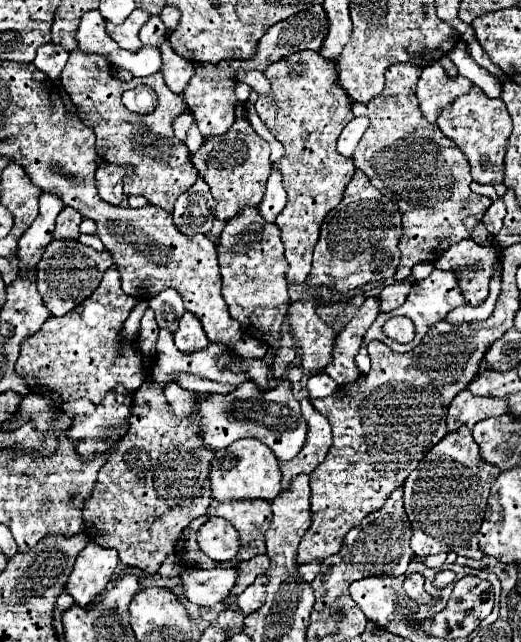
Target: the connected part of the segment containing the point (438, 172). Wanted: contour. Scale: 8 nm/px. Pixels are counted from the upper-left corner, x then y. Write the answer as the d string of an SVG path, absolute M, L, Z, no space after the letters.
M396 62L386 70L386 86L382 92L386 100L352 104L356 116L364 114L372 120L354 150L354 166L360 168L370 178L372 186L384 192L384 196L388 196L402 212L404 232L398 244L402 258L394 280L408 278L414 264L438 260L444 248L450 248L464 238L472 238L484 246L492 244L492 234L482 222L472 232L462 224L464 216L484 216L492 202L470 190L472 176L464 152L460 152L460 148L456 148L438 126L424 120L416 100L418 76L420 68L414 64Z

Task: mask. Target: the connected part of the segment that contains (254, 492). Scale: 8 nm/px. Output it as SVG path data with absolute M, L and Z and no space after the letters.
M254 438L232 442L228 448L218 450L210 468L210 490L212 498L218 502L244 500L244 498L264 498L274 500L280 492L282 472L278 468L276 456L270 448Z

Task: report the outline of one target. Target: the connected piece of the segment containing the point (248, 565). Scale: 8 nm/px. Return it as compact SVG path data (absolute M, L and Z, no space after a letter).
M258 554L258 556L250 558L250 560L240 562L238 564L240 576L238 576L238 580L236 580L234 588L232 588L232 594L242 594L260 574L264 574L268 570L268 566L270 566L270 560L268 560L266 554Z

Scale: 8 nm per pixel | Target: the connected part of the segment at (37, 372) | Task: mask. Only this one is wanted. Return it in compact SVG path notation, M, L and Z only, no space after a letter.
M110 268L104 272L104 278L100 286L94 290L90 298L80 302L74 310L60 318L50 318L42 324L42 328L28 336L22 342L20 348L20 358L16 361L15 371L22 377L29 386L32 393L42 394L44 398L50 398L54 402L68 402L76 398L88 398L94 404L100 404L104 394L122 384L126 390L134 392L142 386L144 382L144 368L142 368L142 356L136 354L132 348L126 348L124 352L118 350L118 332L136 306L136 298L128 296L120 288L120 274L116 268Z

